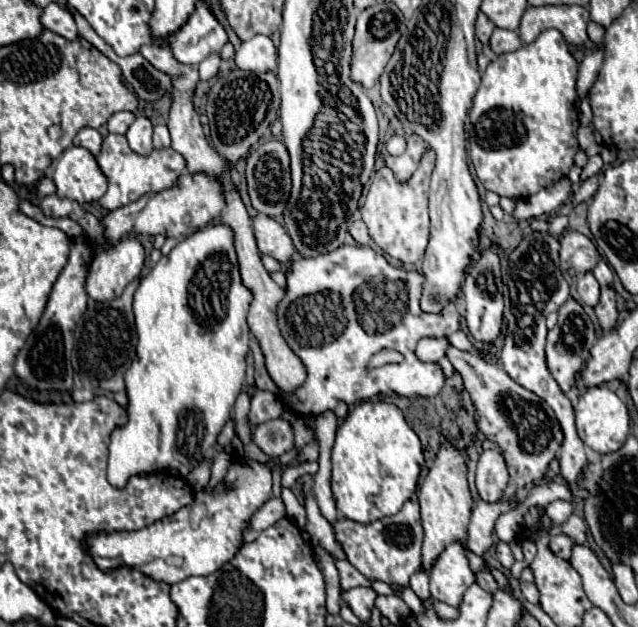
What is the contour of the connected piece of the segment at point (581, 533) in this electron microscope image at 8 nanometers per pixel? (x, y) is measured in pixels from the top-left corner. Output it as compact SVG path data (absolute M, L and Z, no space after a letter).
M573 512L563 526L549 528L549 534L551 534L551 536L553 536L553 534L559 534L559 532L569 534L577 544L585 544L585 520L583 520L583 516L579 516L579 514Z

